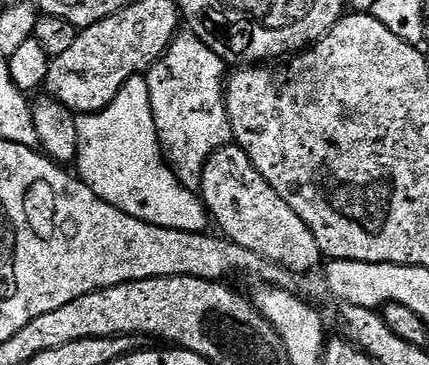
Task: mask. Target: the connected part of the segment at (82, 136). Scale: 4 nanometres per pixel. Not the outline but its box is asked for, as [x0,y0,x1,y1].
[76,78,208,232]

